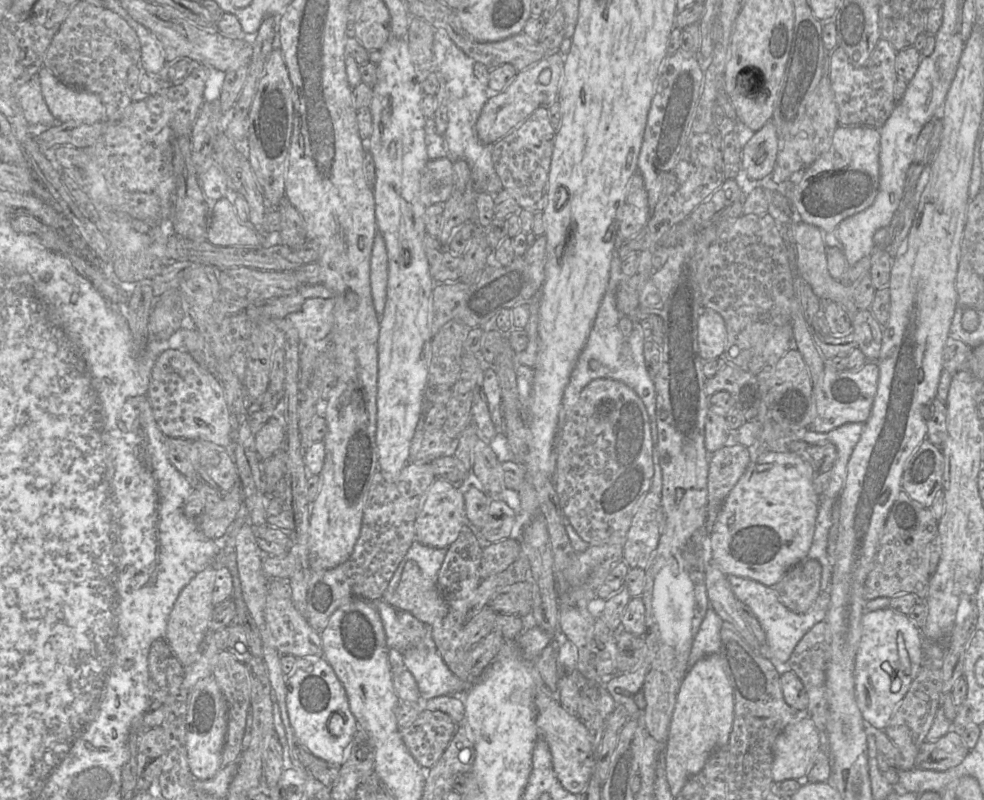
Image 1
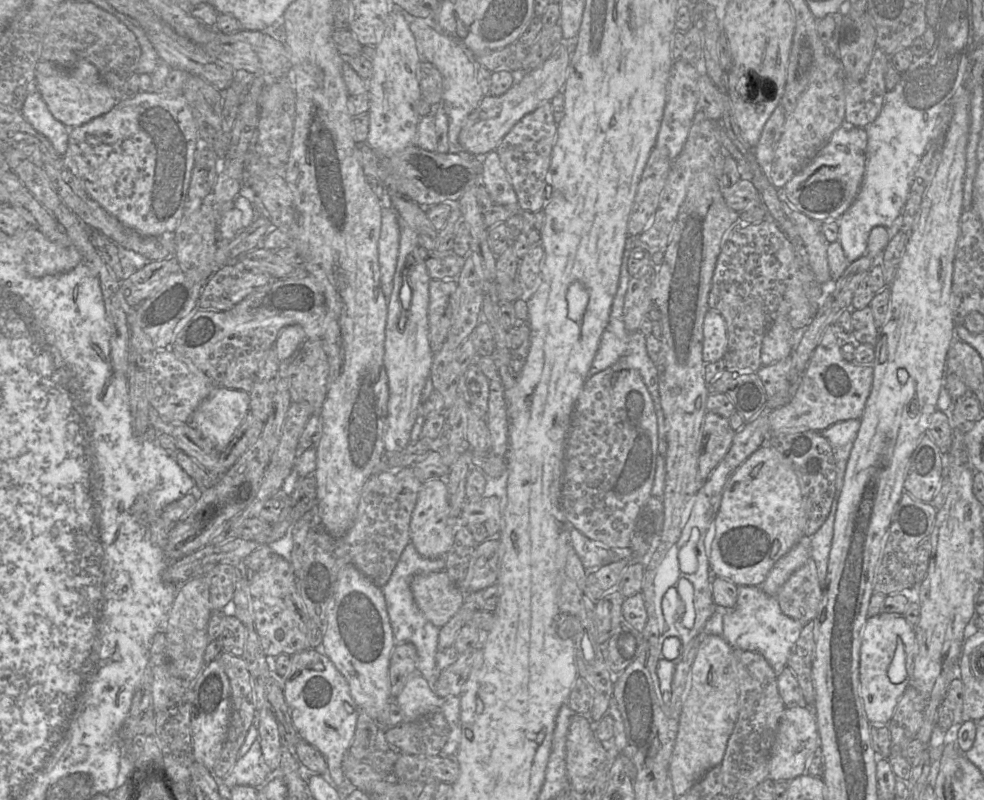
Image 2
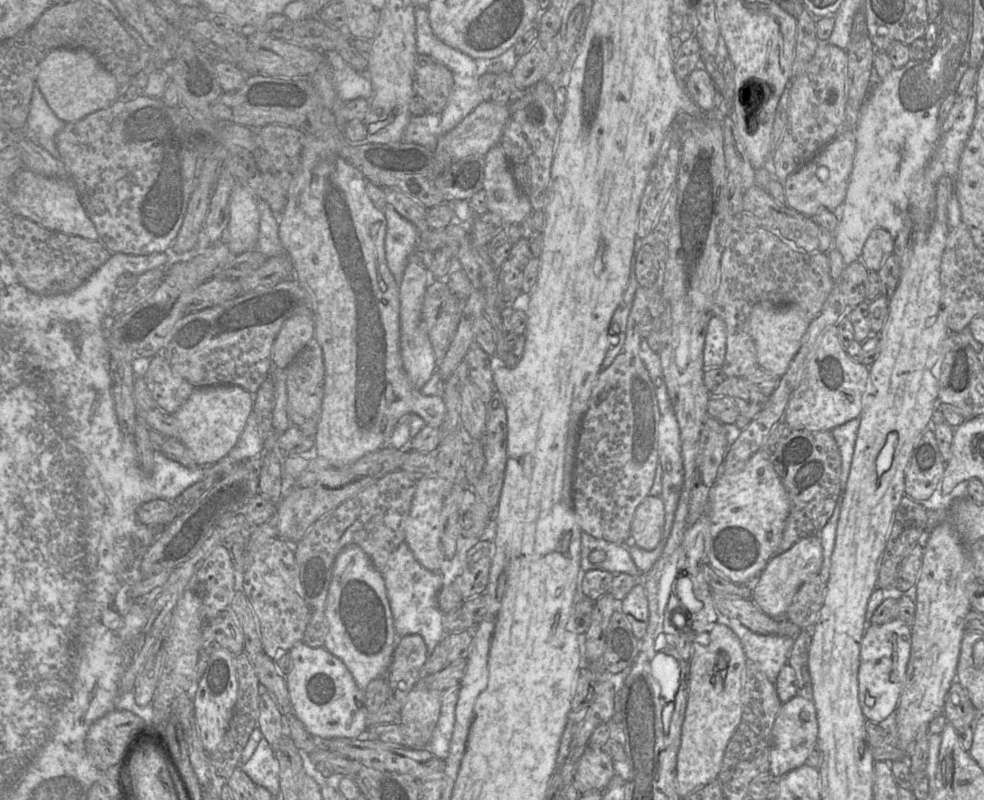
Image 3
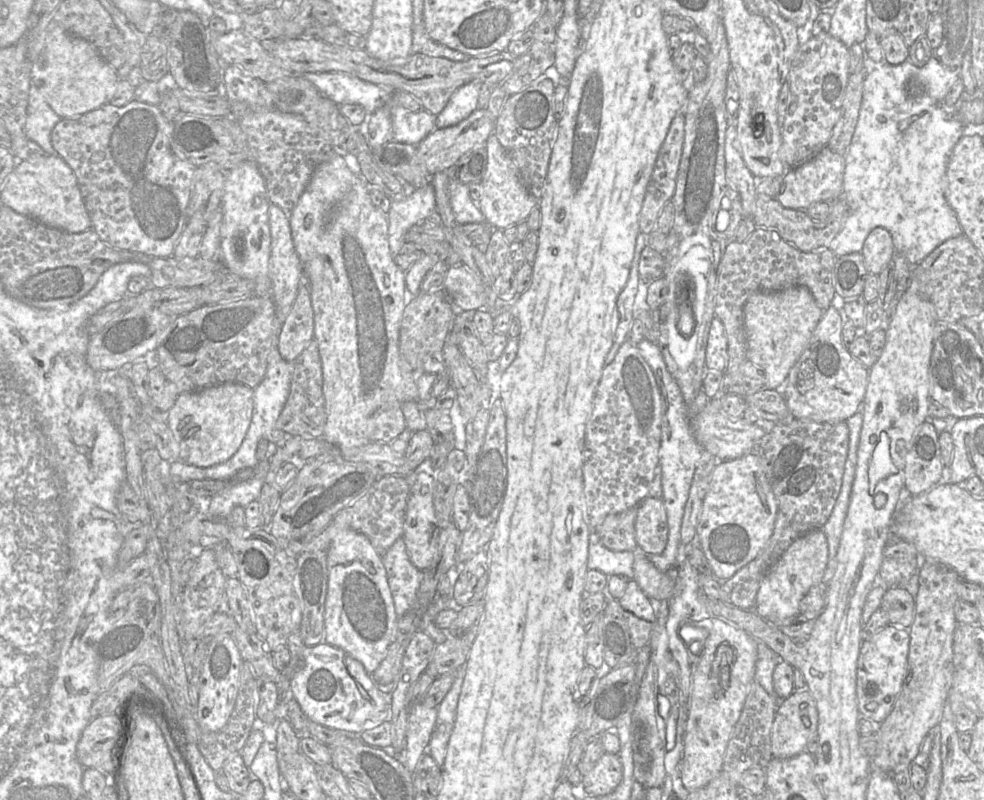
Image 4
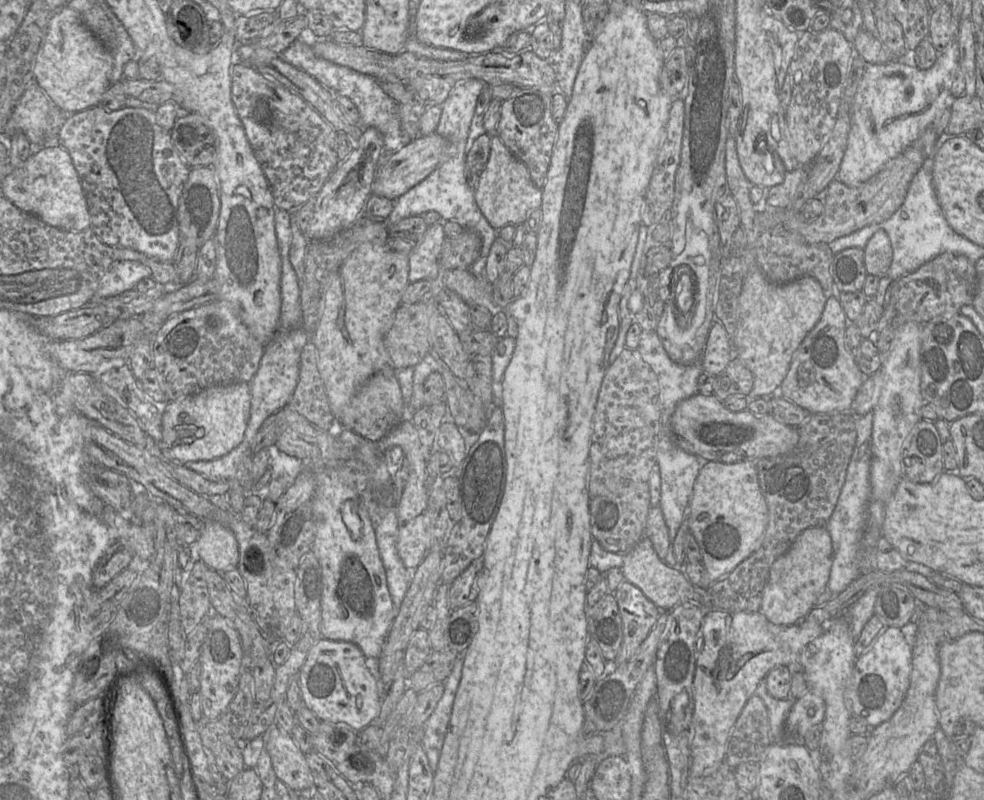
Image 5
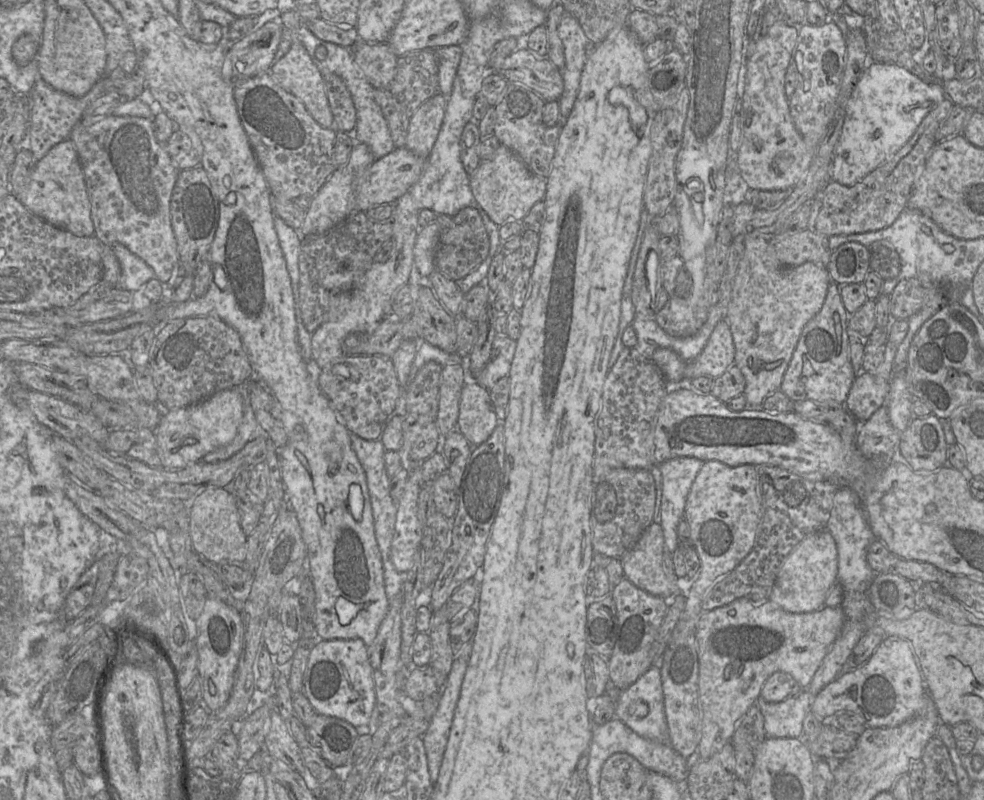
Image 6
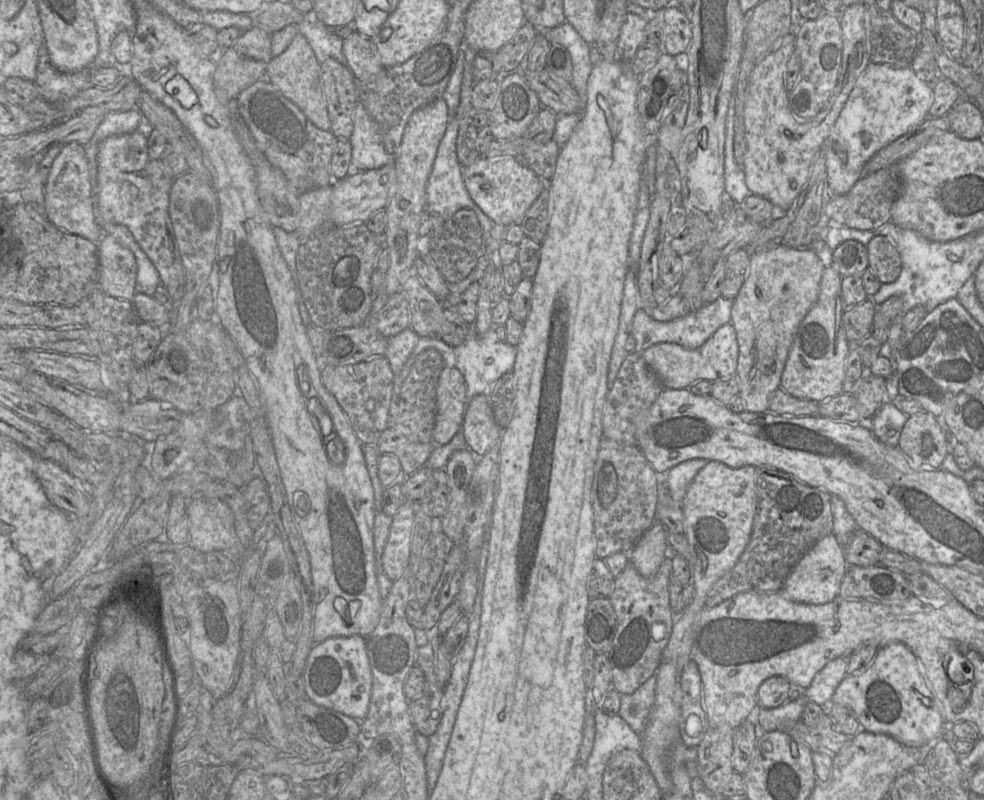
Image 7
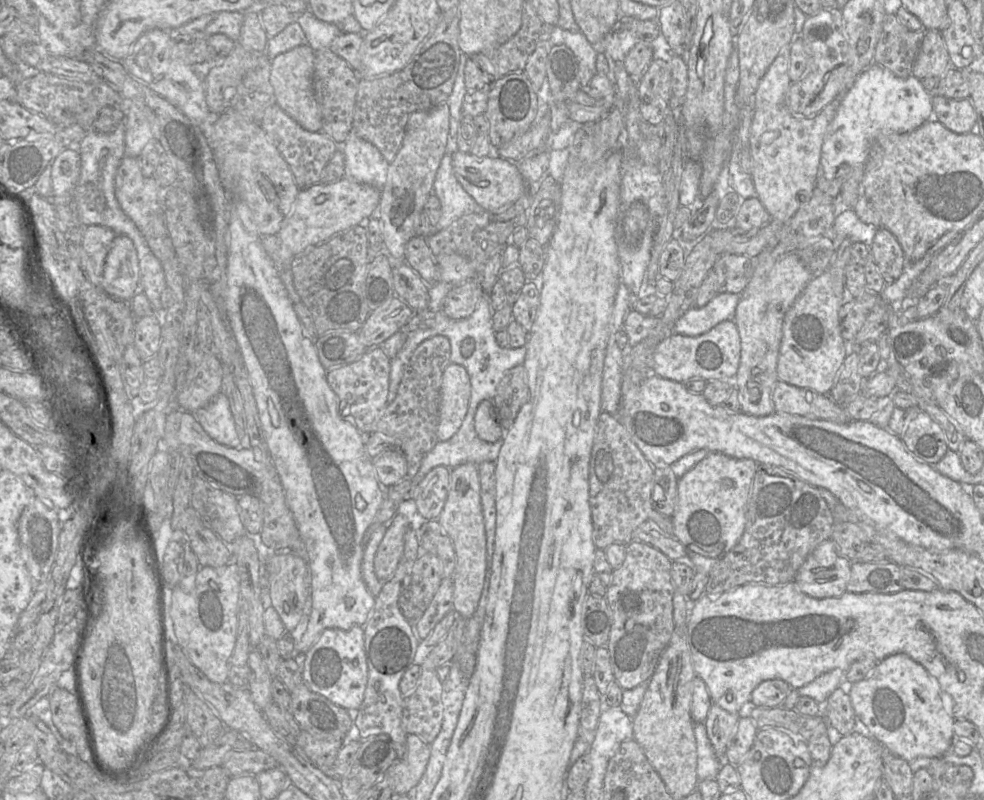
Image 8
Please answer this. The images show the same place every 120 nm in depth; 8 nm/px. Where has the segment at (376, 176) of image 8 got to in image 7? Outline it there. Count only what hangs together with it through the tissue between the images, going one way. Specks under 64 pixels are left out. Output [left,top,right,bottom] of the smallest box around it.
[349,101,394,171]

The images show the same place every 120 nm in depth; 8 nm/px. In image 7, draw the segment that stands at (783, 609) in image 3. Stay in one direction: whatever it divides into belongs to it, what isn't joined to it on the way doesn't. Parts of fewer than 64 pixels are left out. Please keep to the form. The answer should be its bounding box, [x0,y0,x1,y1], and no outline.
[781,533,848,605]

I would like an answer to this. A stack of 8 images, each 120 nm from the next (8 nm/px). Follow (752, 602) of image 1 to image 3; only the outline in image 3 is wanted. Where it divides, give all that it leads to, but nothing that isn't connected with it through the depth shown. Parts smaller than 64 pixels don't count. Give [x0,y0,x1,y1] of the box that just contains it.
[717,611,795,682]

